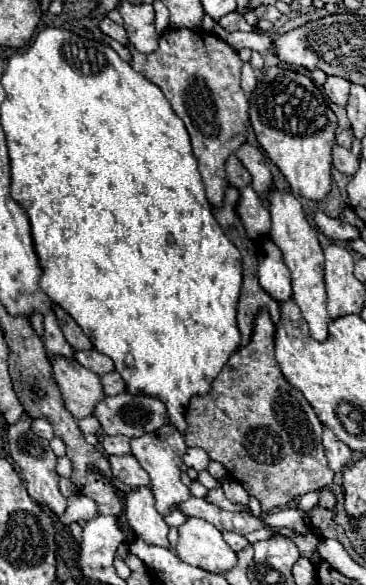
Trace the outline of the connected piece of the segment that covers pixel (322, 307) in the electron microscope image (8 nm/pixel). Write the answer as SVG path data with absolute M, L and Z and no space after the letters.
M272 190L268 196L268 210L272 216L270 238L284 254L284 264L292 274L292 298L298 304L302 318L308 322L310 336L318 342L326 342L328 338L328 310L326 310L326 288L324 288L324 254L318 244L316 232L310 228L300 202L286 192Z

